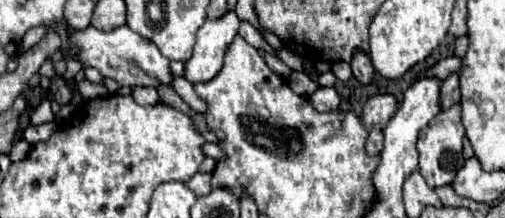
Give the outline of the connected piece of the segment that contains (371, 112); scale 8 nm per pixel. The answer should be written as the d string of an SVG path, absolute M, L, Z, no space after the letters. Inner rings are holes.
M374 95L364 105L362 123L368 131L368 139L366 139L368 155L378 155L382 151L382 139L384 139L382 133L394 111L396 111L396 99L392 95Z

